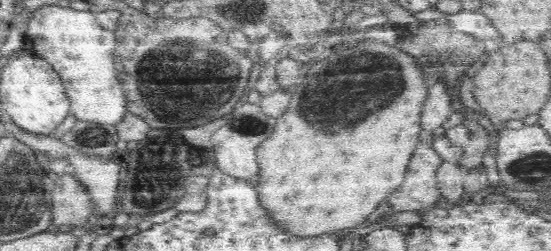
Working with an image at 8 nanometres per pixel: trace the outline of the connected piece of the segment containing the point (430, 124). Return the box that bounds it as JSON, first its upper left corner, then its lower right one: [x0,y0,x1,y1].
[421,83,452,130]

